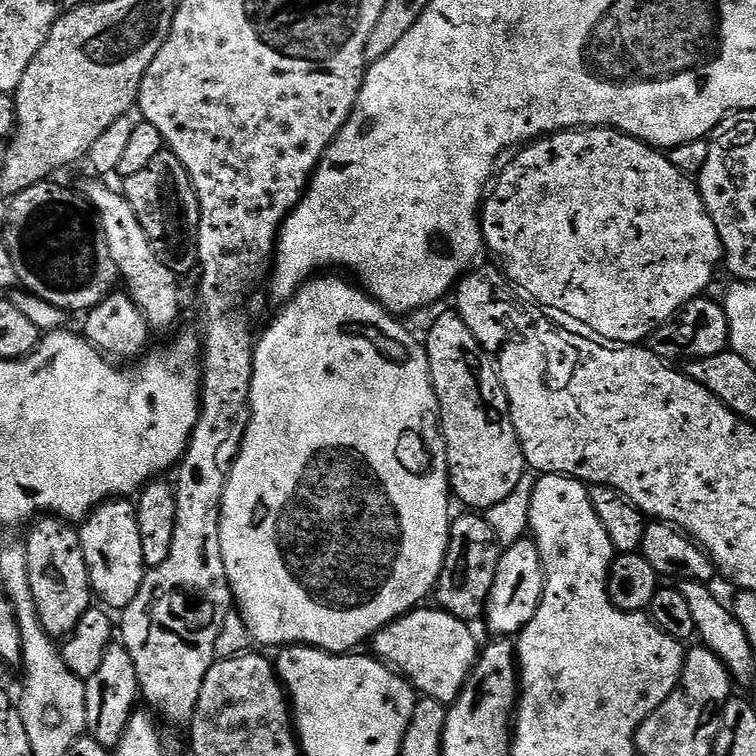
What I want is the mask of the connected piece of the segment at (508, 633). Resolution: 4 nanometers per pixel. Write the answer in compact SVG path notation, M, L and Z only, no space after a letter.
M525 538L507 545L501 551L498 574L494 574L494 586L490 586L488 601L484 604L483 619L496 638L512 638L519 634L538 614L538 606L544 593L544 567L538 554L536 541Z

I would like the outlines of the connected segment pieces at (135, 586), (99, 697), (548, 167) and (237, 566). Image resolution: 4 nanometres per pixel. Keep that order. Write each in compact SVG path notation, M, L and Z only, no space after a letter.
M128 498L106 500L88 515L78 531L95 599L109 609L128 608L130 602L134 602L146 575L136 504Z
M113 642L102 657L102 666L84 685L86 690L86 732L102 747L115 750L126 734L126 726L132 713L137 711L141 699L138 670L134 670L134 658L123 642Z
M569 128L567 132L553 132L551 136L533 140L527 146L521 147L513 156L516 157L514 157L505 168L503 165L503 167L499 169L498 175L495 177L494 183L487 193L480 214L480 229L484 232L484 242L487 251L489 253L492 251L493 254L501 260L499 263L502 265L504 275L516 285L517 289L519 289L525 297L531 298L533 301L536 299L538 303L545 304L545 306L540 305L545 309L553 308L554 311L561 312L562 315L569 316L570 319L577 320L580 324L585 324L590 331L597 332L597 334L601 336L597 336L601 341L611 342L616 346L636 346L641 342L647 341L655 328L662 326L667 320L671 320L685 304L689 304L692 300L703 297L705 293L707 293L704 291L707 290L708 283L711 282L712 275L716 272L716 267L721 267L722 264L722 249L720 246L720 239L718 238L718 230L714 226L714 222L710 218L710 214L702 202L699 187L697 187L693 181L691 184L691 182L688 181L666 157L664 157L667 155L665 155L663 151L653 148L652 145L644 143L643 140L636 140L632 136L627 136L624 132L618 132L615 128Z
M317 274L311 280L305 280L303 286L292 295L292 299L283 305L284 308L276 316L276 321L264 332L264 337L257 339L252 353L252 417L248 423L248 429L244 435L244 441L240 447L240 453L234 463L232 472L228 475L228 485L224 491L224 501L220 507L220 541L222 542L222 562L226 566L226 578L232 587L232 598L240 617L246 622L246 630L250 630L253 641L257 645L265 644L268 648L279 650L285 646L294 644L306 644L309 648L320 648L324 652L333 654L348 654L360 643L371 641L376 633L381 632L387 624L394 623L399 616L405 616L413 608L423 605L424 600L433 595L436 583L440 577L440 571L446 558L448 539L452 529L454 511L453 501L450 499L450 485L448 482L448 455L446 454L446 442L444 431L440 428L440 403L434 390L434 382L430 378L430 362L428 350L423 343L416 341L416 336L403 324L403 319L397 318L393 313L383 308L374 297L368 295L363 288L357 286L351 279L340 274Z

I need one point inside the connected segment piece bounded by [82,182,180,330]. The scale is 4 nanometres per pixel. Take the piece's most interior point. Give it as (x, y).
(152, 287)

